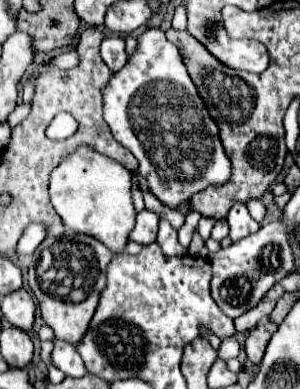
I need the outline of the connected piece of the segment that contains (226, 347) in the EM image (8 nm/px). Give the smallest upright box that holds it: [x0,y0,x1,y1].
[219,338,239,360]

